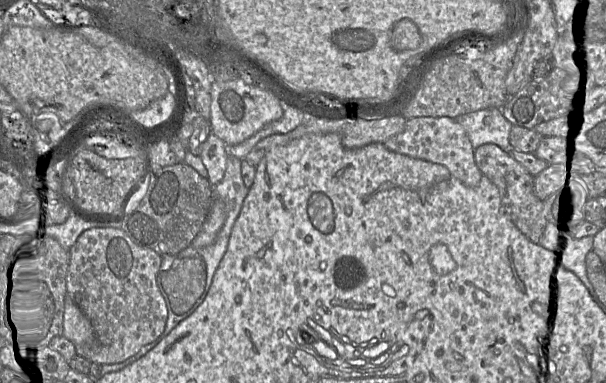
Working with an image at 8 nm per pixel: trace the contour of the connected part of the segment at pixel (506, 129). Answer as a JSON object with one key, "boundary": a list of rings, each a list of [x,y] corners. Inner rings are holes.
{"boundary":[[[486,108],[466,113],[455,118],[465,129],[474,150],[483,144],[496,144],[505,152],[514,148],[510,144],[512,124],[500,108]]]}

